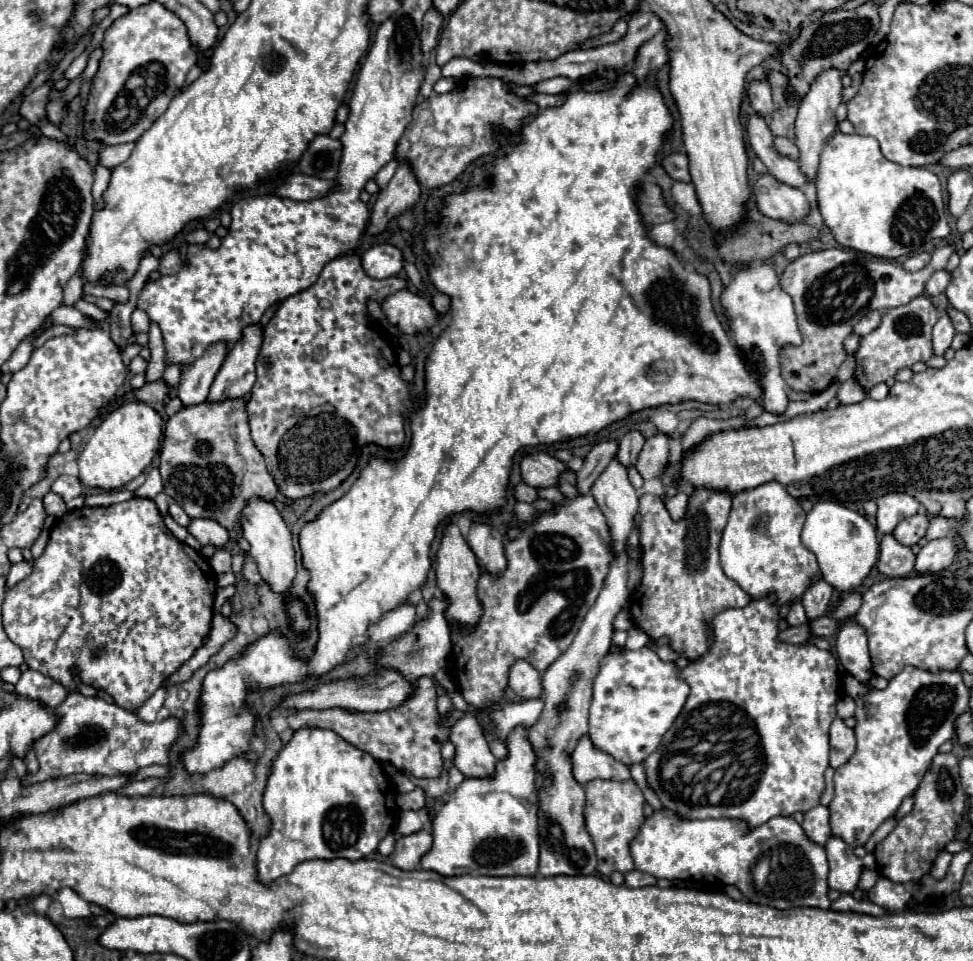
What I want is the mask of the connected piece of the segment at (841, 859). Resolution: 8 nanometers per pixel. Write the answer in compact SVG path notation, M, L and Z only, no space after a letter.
M832 835L824 845L824 849L830 863L828 885L830 889L836 889L840 893L852 893L856 889L862 869L876 869L873 853L867 853L862 858L856 857L854 851L840 837Z

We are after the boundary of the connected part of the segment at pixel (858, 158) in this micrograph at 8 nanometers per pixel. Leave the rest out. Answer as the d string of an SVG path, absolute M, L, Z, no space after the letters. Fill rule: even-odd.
M836 133L820 155L820 169L816 175L818 209L832 231L834 239L848 249L868 253L884 259L898 259L918 253L920 247L932 239L942 239L950 233L946 203L942 207L942 189L938 177L924 167L904 167L888 161L874 137Z

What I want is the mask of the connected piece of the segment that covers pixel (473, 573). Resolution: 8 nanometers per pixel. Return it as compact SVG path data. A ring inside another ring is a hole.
M456 523L446 525L438 553L436 553L436 563L438 563L436 565L438 587L450 599L450 605L446 609L446 619L450 623L460 623L460 625L478 623L478 619L482 615L482 607L476 597L476 581L480 577L480 567L476 567L476 555L472 555L472 549L468 547L468 543L462 537Z

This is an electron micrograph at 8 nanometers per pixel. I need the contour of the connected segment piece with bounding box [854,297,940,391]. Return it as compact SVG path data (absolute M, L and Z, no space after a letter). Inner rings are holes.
M916 297L902 307L886 309L882 313L880 325L860 339L860 347L854 353L854 377L864 387L864 391L868 391L876 383L884 383L888 377L894 377L902 367L912 367L916 361L928 361L932 357L930 333L936 325L936 319L940 319L940 313L928 297Z

